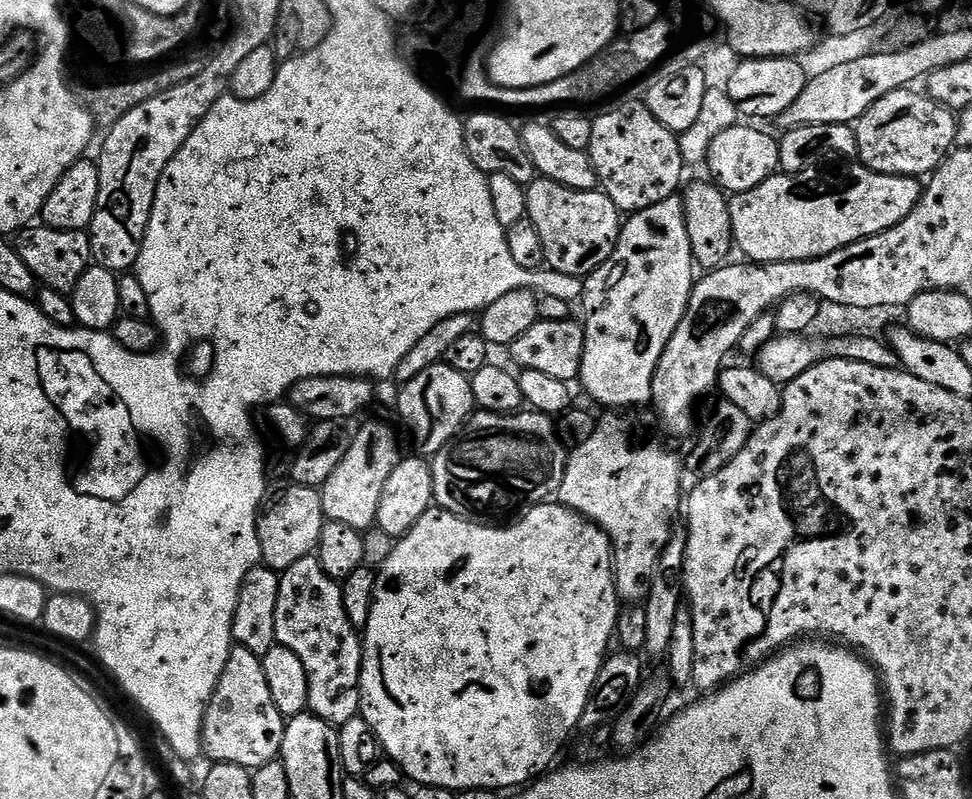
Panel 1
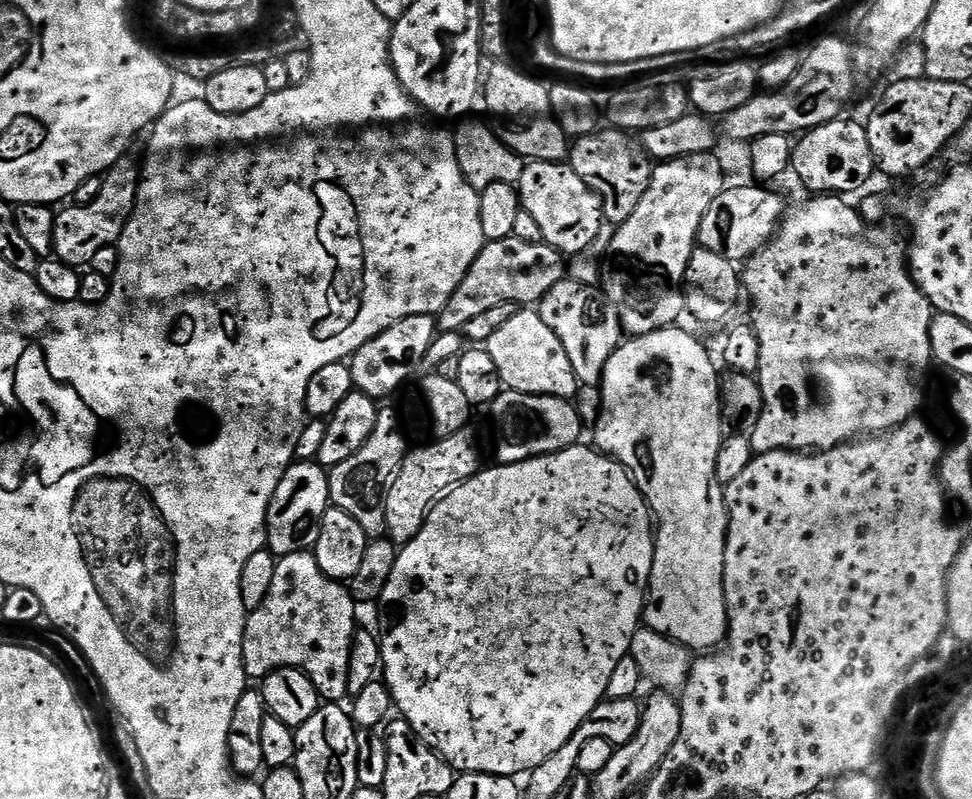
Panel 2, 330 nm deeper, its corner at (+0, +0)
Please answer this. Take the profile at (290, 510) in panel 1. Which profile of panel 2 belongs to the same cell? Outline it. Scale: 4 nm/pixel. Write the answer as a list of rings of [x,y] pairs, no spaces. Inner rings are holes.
[[[294,462],[282,474],[278,490],[268,507],[267,551],[273,556],[289,556],[295,552],[315,549],[322,514],[330,507],[328,472],[315,462]]]

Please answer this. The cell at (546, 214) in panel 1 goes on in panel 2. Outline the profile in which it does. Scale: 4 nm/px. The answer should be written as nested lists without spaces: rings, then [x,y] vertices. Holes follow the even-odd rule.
[[[541,160],[525,163],[518,191],[521,209],[534,217],[536,225],[542,229],[544,243],[565,257],[574,257],[591,246],[599,228],[606,223],[604,201],[578,178],[571,163]]]

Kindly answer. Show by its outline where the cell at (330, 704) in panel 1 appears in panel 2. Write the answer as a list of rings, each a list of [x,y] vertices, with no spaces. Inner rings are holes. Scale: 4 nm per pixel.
[[[311,551],[279,557],[270,594],[258,610],[248,613],[244,627],[246,674],[263,678],[275,668],[297,668],[314,682],[321,701],[343,701],[348,696],[350,646],[358,631],[356,611],[351,591],[341,581],[322,574]]]

